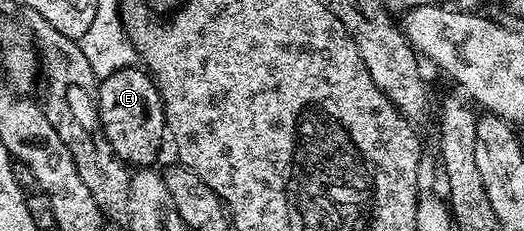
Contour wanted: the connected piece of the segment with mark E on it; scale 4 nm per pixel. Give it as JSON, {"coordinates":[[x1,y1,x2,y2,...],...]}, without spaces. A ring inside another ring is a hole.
{"coordinates":[[135,65,99,80,98,90,100,96,96,106,100,109,100,128,116,156,133,168,151,168,155,164,152,162,160,155,164,139,166,143,164,102,160,100,160,90,152,76]]}

